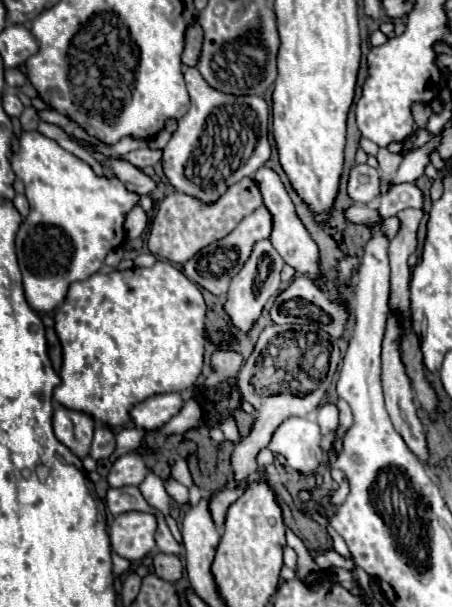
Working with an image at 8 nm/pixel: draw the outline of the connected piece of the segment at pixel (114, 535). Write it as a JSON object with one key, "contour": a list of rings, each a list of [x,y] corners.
{"contour":[[[126,512],[114,518],[110,524],[108,536],[112,552],[118,556],[136,562],[142,560],[154,548],[156,518],[142,512]]]}

